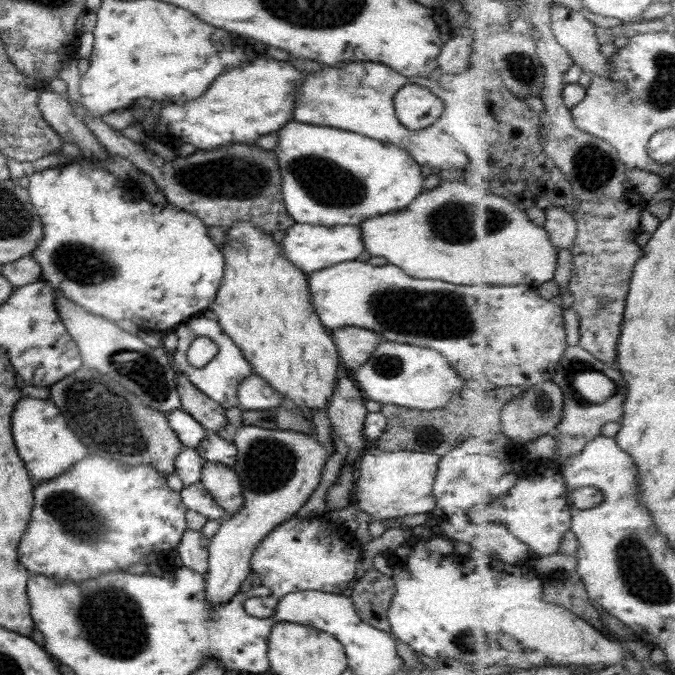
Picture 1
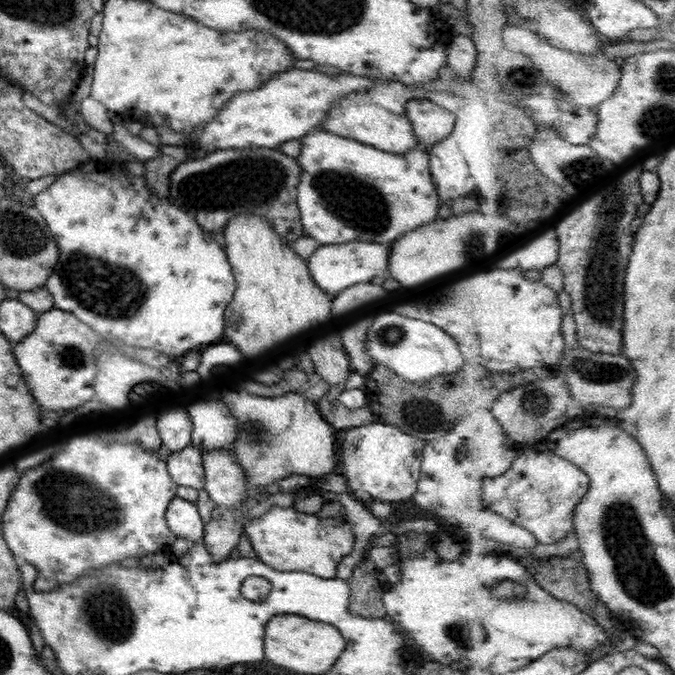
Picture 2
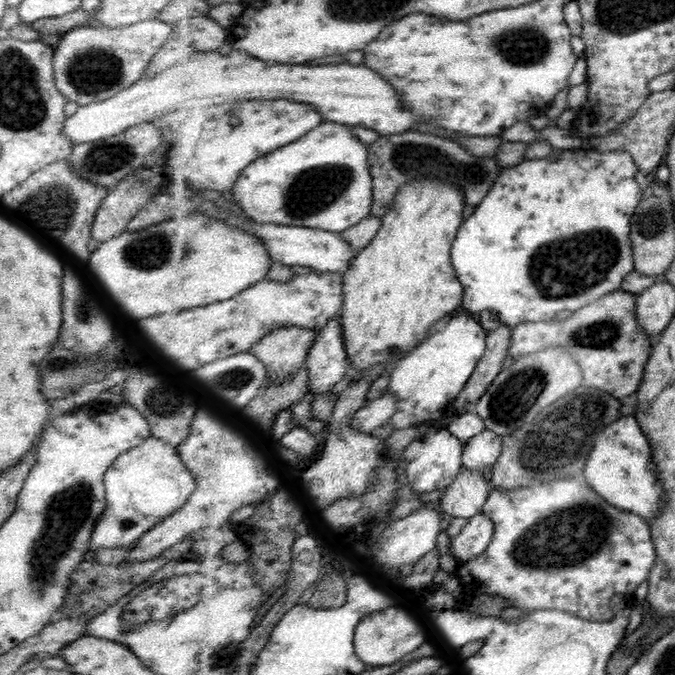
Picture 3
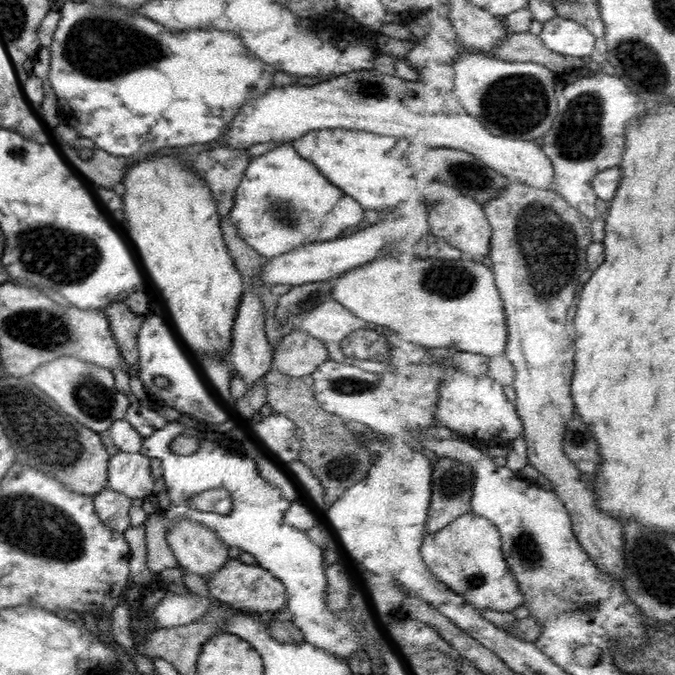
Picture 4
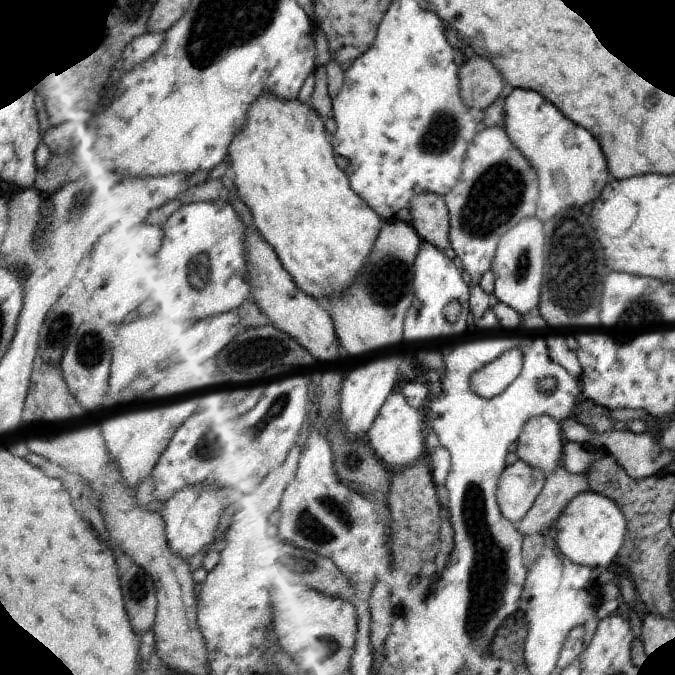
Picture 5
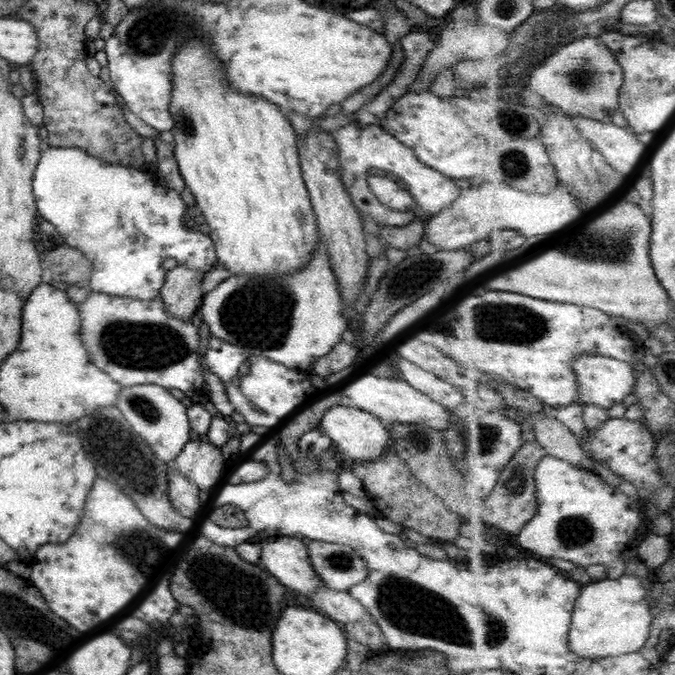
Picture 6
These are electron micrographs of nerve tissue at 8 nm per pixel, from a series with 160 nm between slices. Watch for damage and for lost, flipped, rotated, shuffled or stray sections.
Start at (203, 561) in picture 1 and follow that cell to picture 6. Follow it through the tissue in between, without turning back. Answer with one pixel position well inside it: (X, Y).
(183, 496)

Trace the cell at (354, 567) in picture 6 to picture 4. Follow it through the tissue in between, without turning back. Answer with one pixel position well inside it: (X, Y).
(247, 588)

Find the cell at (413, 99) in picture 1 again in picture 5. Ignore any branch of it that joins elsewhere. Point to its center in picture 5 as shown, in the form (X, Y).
(214, 227)

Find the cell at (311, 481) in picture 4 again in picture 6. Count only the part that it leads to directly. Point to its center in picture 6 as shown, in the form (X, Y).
(362, 436)

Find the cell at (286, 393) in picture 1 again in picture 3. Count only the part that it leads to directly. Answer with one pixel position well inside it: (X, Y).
(399, 289)

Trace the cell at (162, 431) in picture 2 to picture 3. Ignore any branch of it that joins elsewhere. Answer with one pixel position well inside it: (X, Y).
(485, 449)

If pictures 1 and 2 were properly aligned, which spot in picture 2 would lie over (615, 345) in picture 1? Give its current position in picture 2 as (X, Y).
(608, 330)

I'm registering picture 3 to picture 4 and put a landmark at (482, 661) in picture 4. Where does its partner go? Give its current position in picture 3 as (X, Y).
(100, 610)

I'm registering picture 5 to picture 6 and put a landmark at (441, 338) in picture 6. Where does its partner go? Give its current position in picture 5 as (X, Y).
(270, 427)

